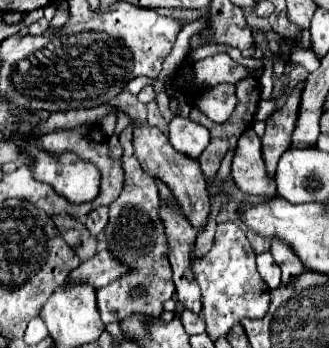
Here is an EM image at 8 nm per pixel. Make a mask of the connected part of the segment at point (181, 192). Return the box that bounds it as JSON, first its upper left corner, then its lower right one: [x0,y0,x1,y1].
[134,124,210,228]

